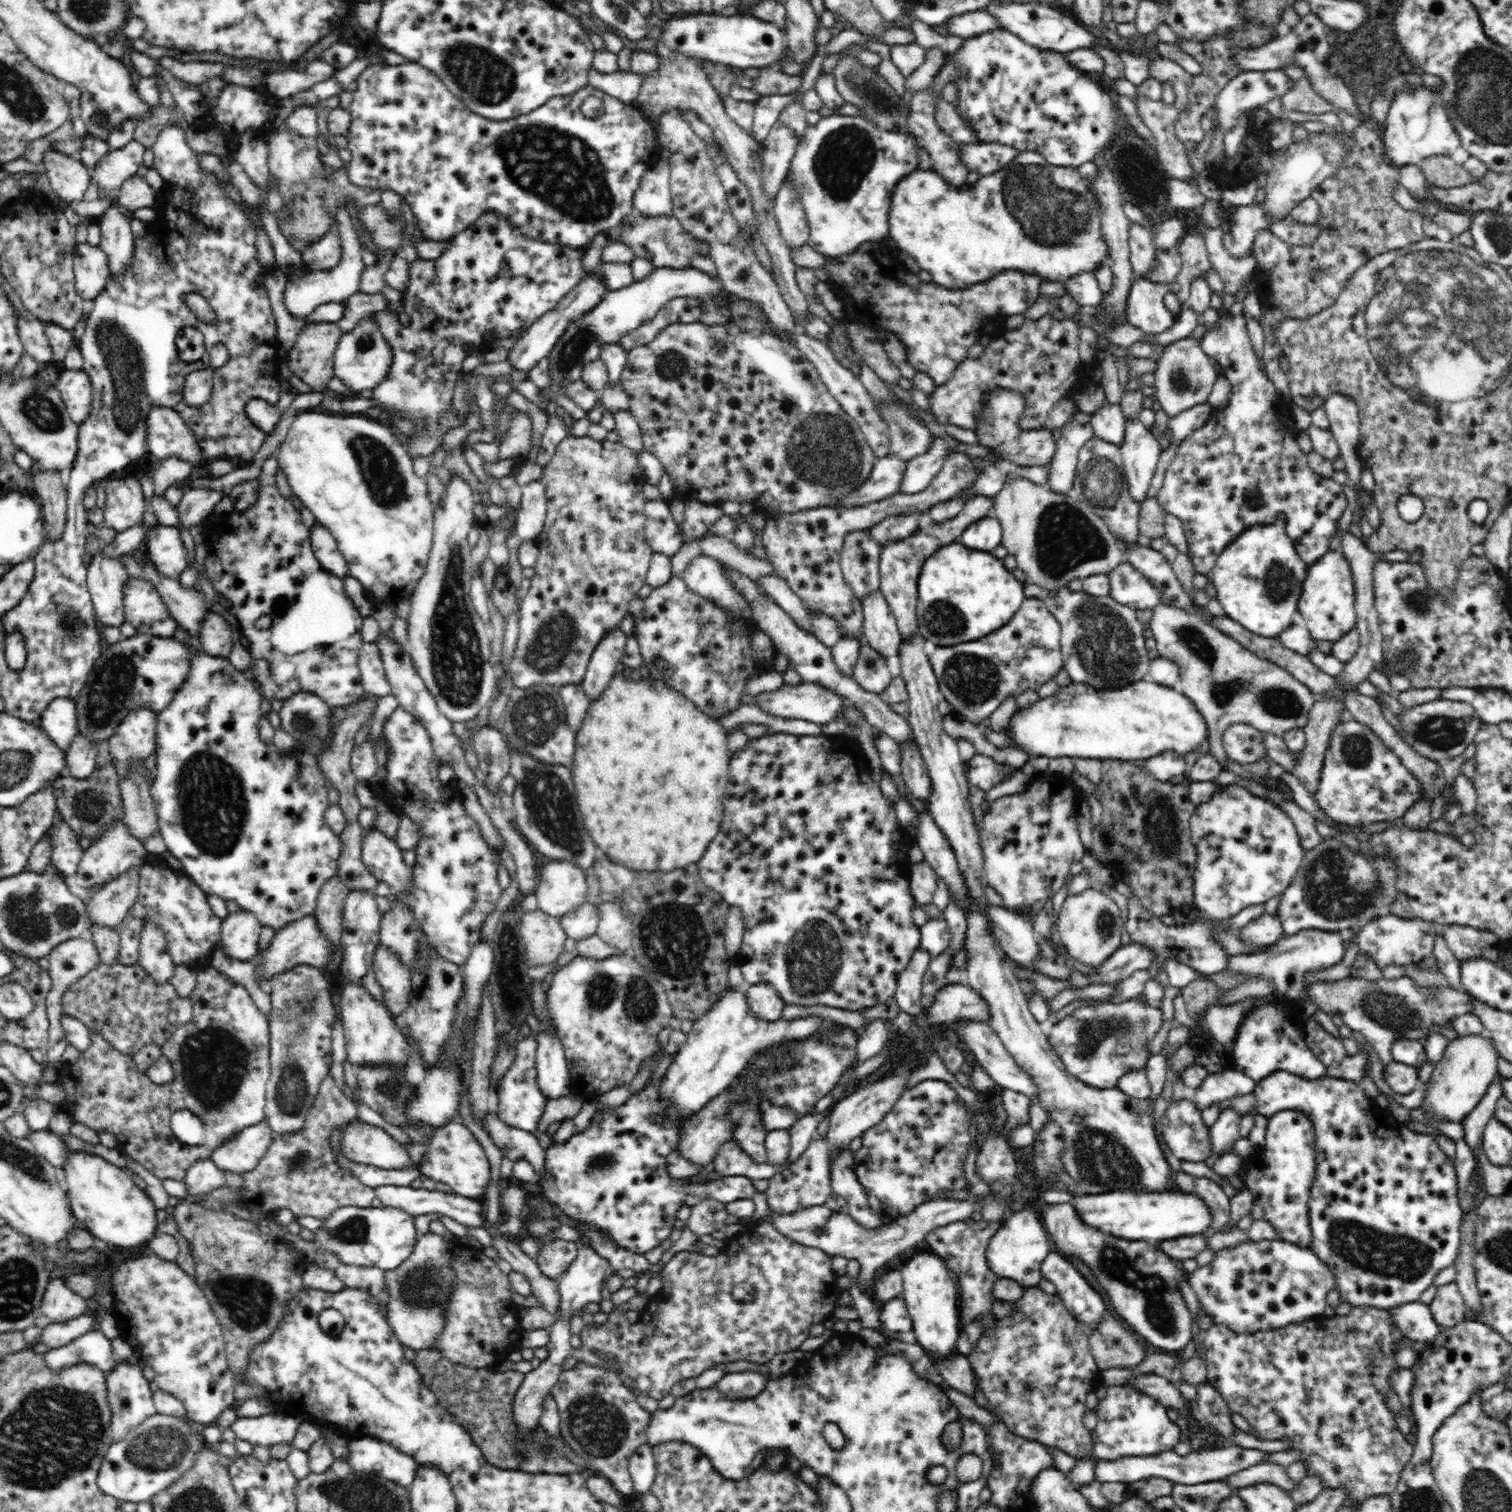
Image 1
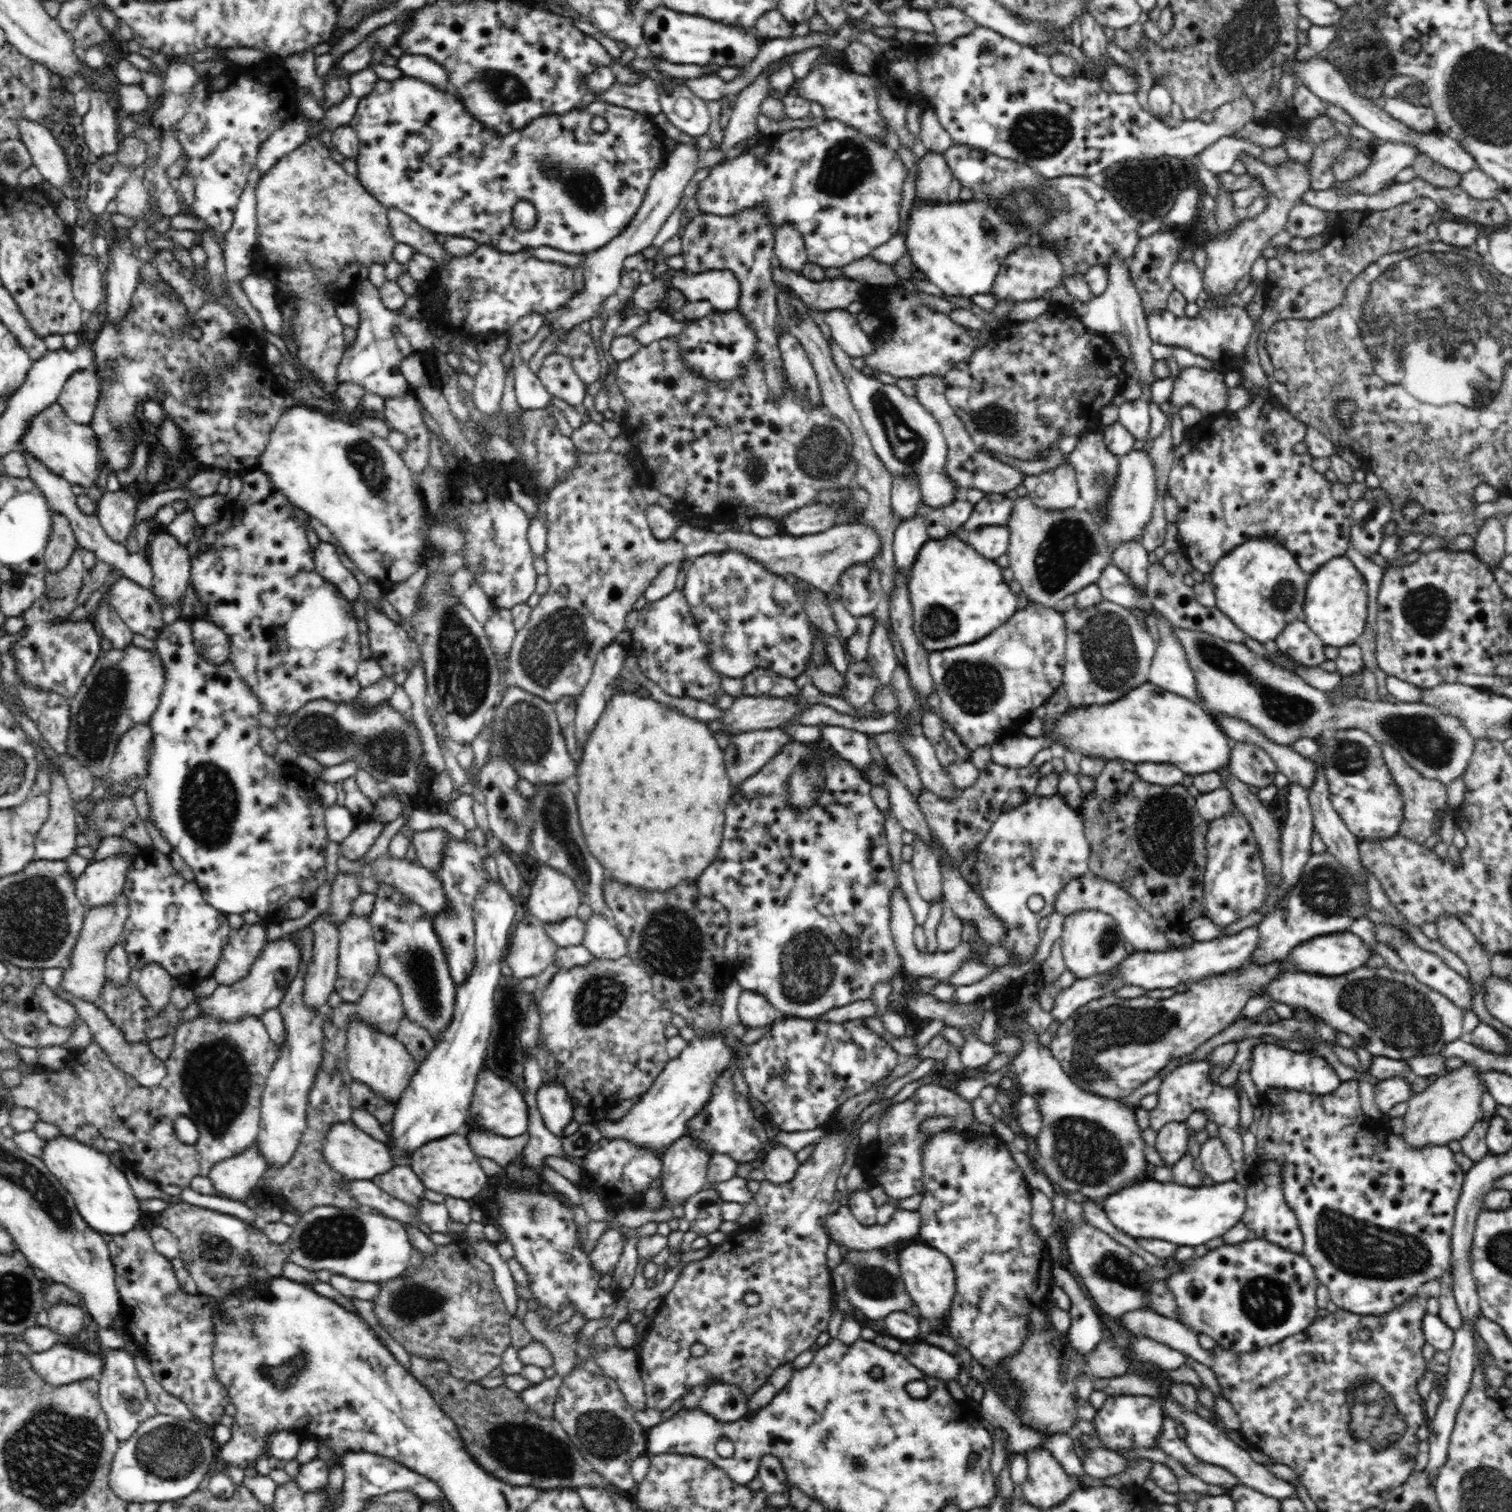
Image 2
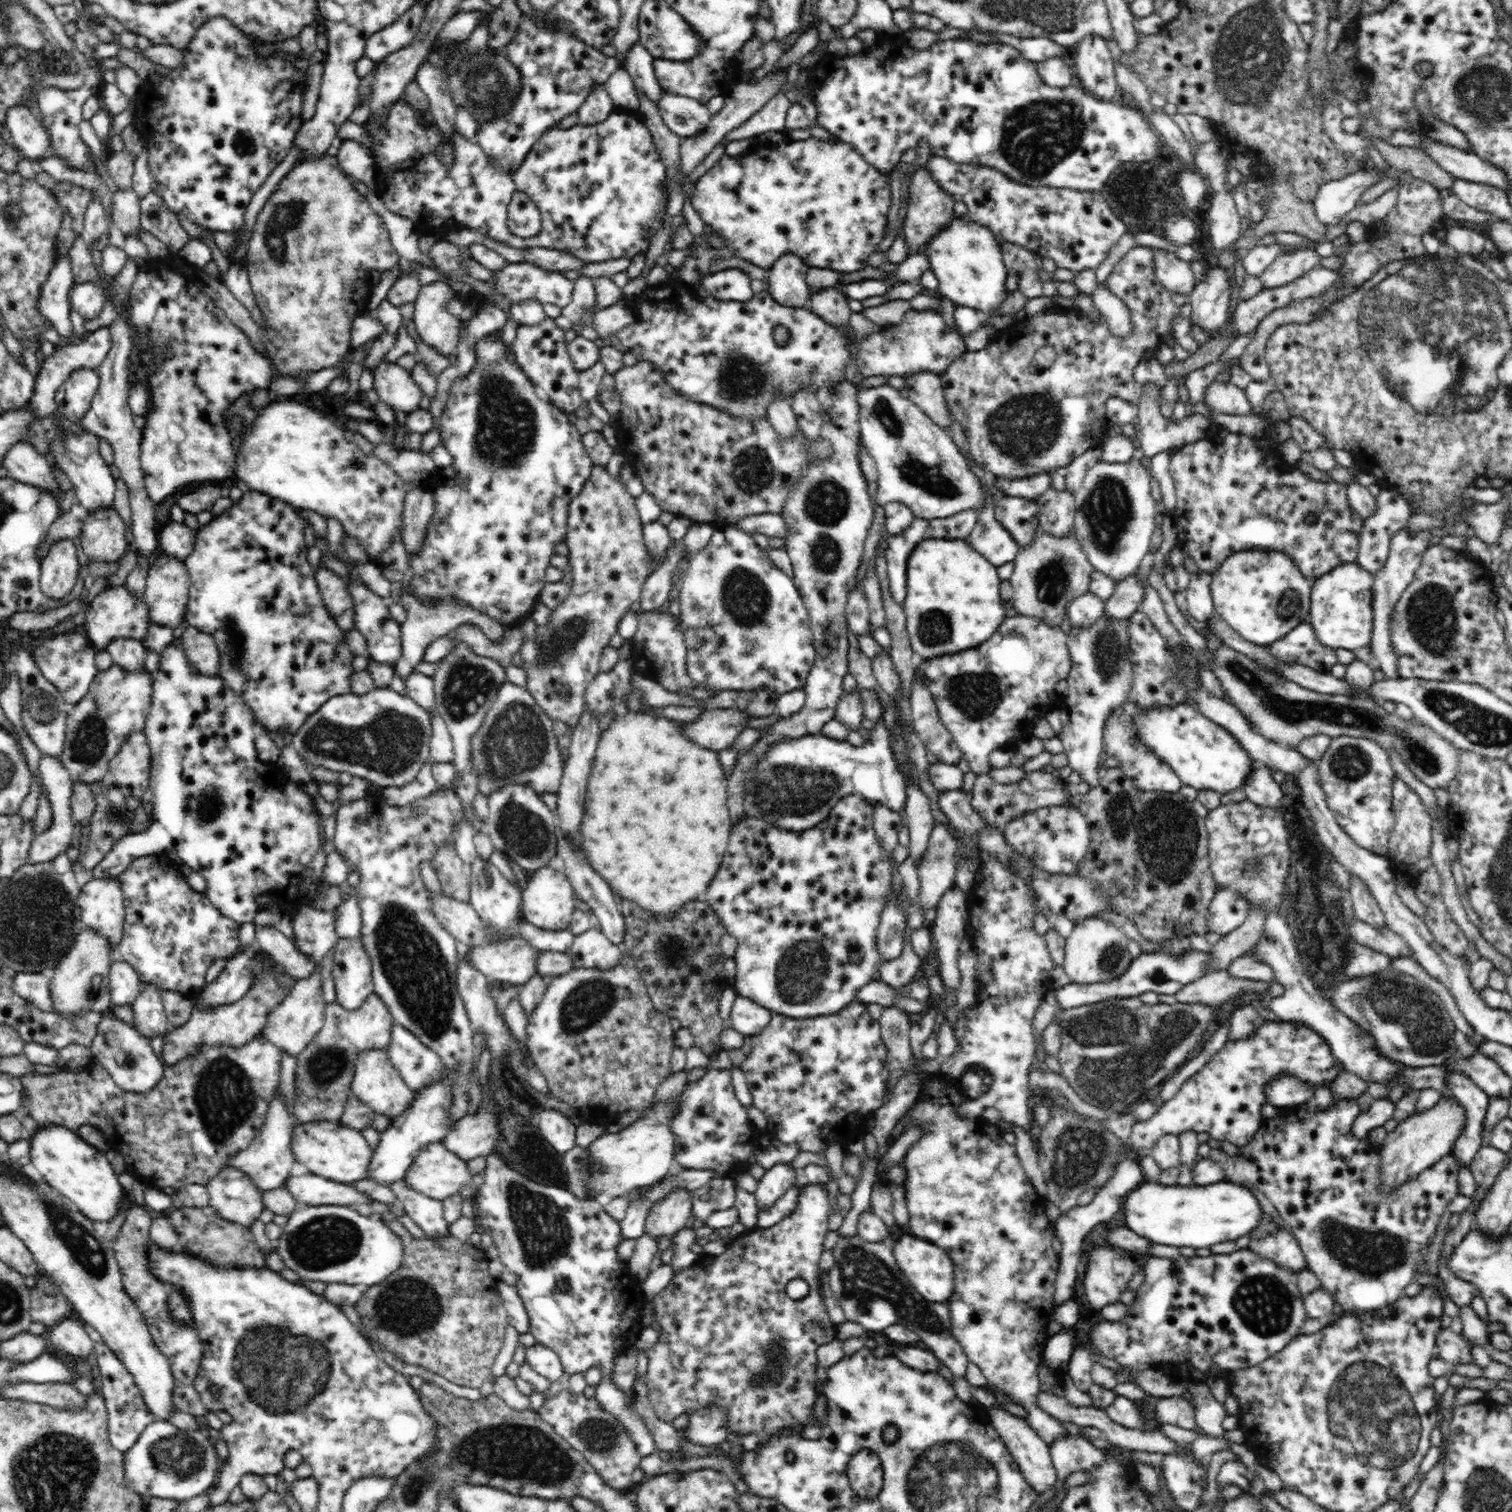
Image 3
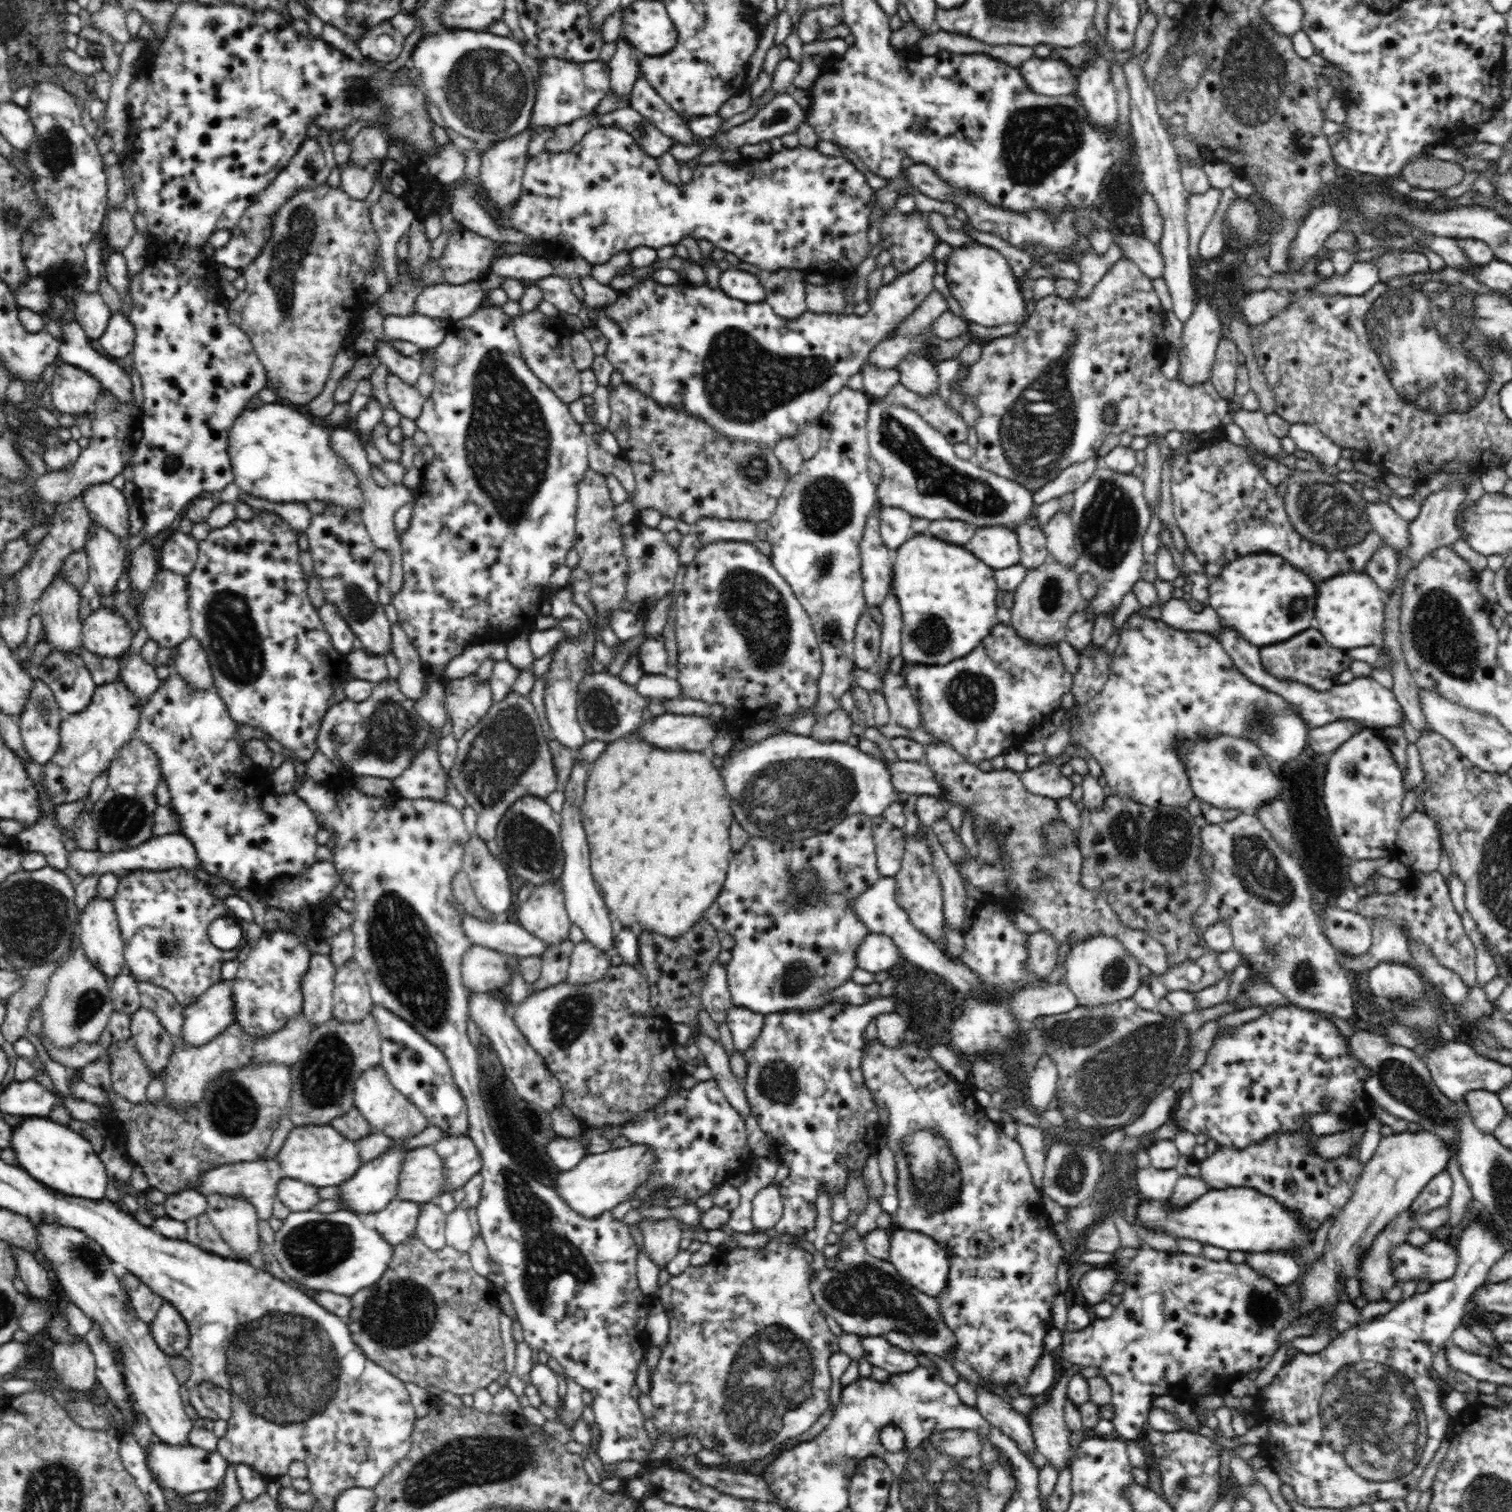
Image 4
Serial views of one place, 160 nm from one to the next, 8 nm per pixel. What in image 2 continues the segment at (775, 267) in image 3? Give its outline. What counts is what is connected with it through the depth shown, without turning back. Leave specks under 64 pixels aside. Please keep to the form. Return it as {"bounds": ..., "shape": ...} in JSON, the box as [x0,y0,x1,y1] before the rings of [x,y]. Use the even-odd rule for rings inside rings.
{"bounds":[774,224,808,273],"shape":[[[789,224],[778,226],[774,235],[774,256],[780,261],[780,267],[800,273],[802,266],[808,262],[802,235]]]}

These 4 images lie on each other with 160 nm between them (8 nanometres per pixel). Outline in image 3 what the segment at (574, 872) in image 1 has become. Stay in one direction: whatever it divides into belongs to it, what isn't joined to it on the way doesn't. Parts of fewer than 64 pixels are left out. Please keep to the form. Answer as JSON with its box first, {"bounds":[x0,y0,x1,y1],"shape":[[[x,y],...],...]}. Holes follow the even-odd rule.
{"bounds":[520,866,577,930],"shape":[[[549,866],[532,872],[527,886],[521,891],[520,916],[527,923],[544,930],[569,929],[577,898],[569,878]]]}

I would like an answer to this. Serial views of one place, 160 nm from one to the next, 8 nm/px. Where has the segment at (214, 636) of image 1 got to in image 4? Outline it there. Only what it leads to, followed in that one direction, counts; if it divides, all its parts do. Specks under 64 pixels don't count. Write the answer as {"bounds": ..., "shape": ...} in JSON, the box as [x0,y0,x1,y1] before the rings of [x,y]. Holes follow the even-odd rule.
{"bounds":[169,635,213,690],"shape":[[[193,635],[177,646],[175,664],[169,668],[172,675],[180,675],[192,688],[207,690],[213,686],[213,670],[210,669],[205,648]]]}

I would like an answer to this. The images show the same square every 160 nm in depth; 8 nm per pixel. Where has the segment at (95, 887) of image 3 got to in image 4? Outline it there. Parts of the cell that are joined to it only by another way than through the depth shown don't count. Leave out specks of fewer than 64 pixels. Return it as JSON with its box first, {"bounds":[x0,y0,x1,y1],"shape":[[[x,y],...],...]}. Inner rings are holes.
{"bounds":[78,896,125,982],"shape":[[[94,896],[94,900],[90,900],[86,910],[79,915],[78,925],[80,926],[81,947],[84,949],[85,955],[102,974],[110,978],[111,982],[114,976],[118,976],[122,972],[122,966],[125,964],[125,942],[121,937],[113,899],[104,900],[101,896]]]}

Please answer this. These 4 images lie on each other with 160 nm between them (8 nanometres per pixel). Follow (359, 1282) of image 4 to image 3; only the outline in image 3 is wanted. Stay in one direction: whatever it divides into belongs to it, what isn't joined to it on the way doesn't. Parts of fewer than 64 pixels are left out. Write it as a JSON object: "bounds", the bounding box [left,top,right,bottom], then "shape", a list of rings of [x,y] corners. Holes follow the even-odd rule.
{"bounds":[273,1205,405,1288],"shape":[[[342,1205],[298,1207],[288,1215],[287,1221],[282,1226],[282,1236],[278,1238],[273,1248],[279,1254],[283,1266],[294,1270],[304,1282],[360,1284],[366,1288],[375,1286],[390,1276],[401,1265],[405,1253],[400,1237],[384,1220],[374,1221],[370,1216],[364,1216],[356,1209]]]}

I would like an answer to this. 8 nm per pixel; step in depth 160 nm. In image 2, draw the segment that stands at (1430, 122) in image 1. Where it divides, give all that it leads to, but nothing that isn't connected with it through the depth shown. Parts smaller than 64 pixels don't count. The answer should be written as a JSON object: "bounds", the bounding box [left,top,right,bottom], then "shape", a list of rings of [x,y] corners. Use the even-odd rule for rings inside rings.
{"bounds":[1331,141,1419,197],"shape":[[[1384,141],[1373,146],[1370,155],[1370,166],[1359,172],[1352,180],[1336,181],[1331,188],[1340,193],[1340,197],[1349,193],[1366,195],[1377,194],[1387,183],[1403,169],[1411,166],[1419,152],[1409,144]]]}

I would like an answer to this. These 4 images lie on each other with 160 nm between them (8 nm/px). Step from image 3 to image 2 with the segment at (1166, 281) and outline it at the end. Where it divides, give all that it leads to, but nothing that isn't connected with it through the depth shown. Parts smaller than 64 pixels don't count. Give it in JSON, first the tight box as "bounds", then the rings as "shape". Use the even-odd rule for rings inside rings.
{"bounds":[1169,259,1204,303],"shape":[[[1176,259],[1171,268],[1169,279],[1177,292],[1186,297],[1188,303],[1194,303],[1198,296],[1204,293],[1202,272],[1196,267],[1194,261]]]}

